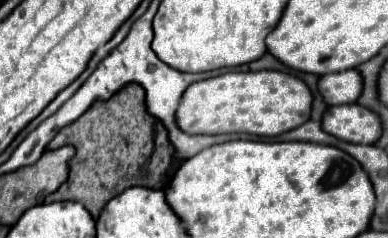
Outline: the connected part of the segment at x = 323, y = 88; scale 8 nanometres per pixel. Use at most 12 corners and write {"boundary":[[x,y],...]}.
{"boundary":[[358,70],[322,76],[328,106],[352,104],[362,92]]}

